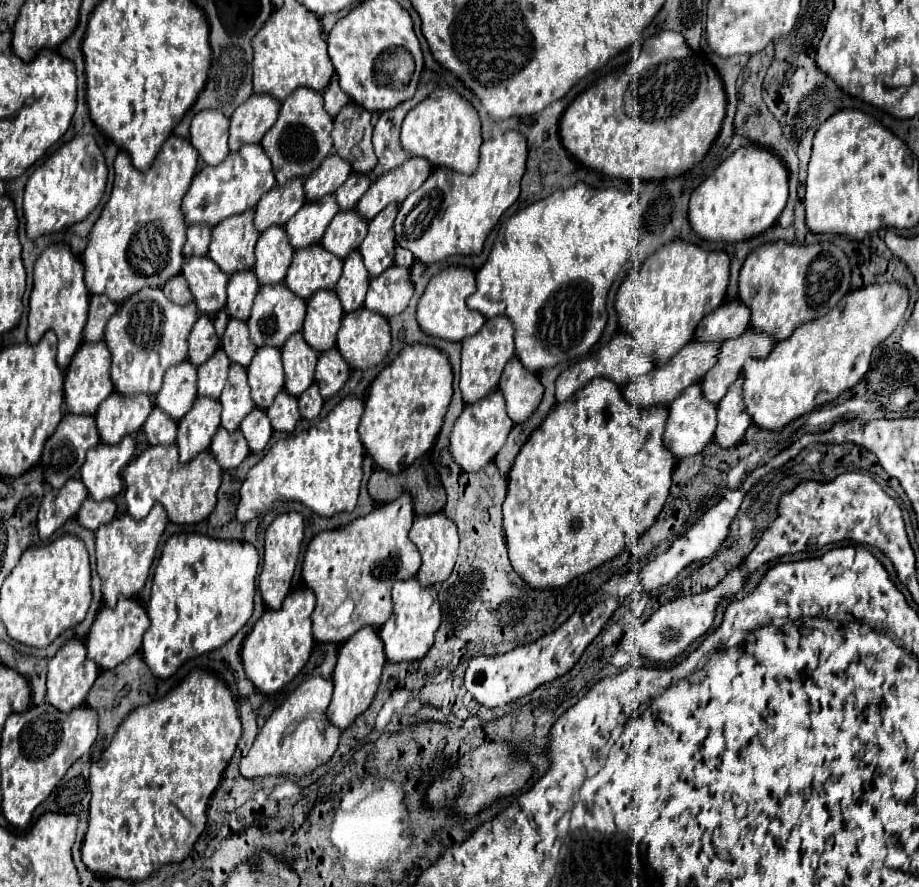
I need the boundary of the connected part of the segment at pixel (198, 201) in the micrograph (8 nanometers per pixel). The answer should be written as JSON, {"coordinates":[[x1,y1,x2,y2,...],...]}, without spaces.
{"coordinates":[[244,145,236,153,228,153,220,165,204,167,194,179,188,193,182,199,182,213,188,225,208,223,216,227,220,221,254,209,260,197,276,185,270,157,260,145]]}

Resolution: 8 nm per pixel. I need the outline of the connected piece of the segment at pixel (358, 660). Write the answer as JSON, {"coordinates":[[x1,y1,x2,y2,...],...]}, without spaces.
{"coordinates":[[364,627,360,629,356,635,352,635,338,651,338,661,334,667,334,675,332,675,332,683,334,683,334,695,332,701,326,709,326,719,338,727,338,729,346,729,354,723,354,719,364,713,368,709,368,705,372,703,376,689,380,685,380,675,382,675,382,667,386,663,386,655,384,655,384,643,380,643,378,631,374,627]]}

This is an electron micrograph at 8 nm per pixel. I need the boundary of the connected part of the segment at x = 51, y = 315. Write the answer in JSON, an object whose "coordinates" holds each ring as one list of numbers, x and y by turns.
{"coordinates":[[66,245,48,247,34,267,34,289,30,293,30,311,28,311,28,341,38,343,40,337,52,329,58,337,58,367,66,371,72,355,82,343,82,331,88,319,90,293,84,285,84,265]]}

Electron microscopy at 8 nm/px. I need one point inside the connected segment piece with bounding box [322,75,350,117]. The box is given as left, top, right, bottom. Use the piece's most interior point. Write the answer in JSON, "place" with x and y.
{"place":[334,98]}

